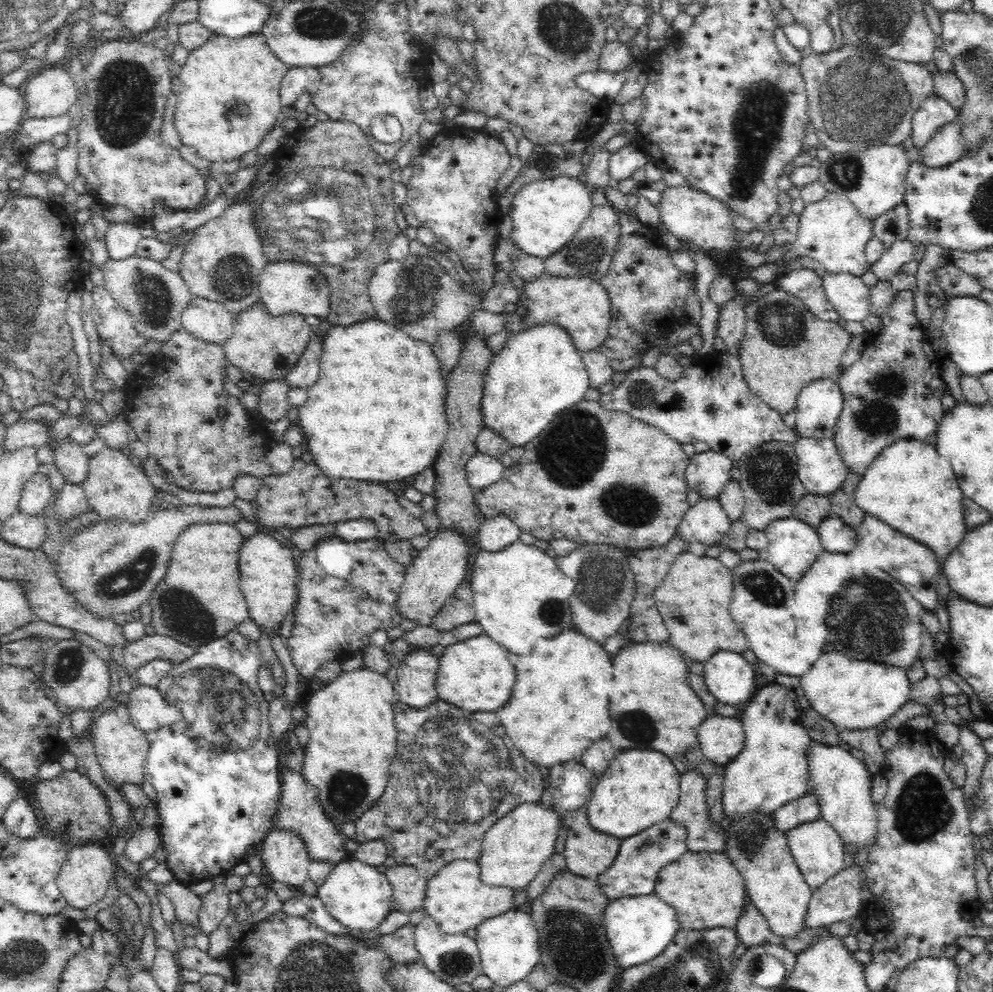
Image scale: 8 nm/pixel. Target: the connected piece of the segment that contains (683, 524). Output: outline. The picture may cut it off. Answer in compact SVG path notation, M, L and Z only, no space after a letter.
M700 501L683 514L675 537L683 544L701 542L711 551L726 539L731 521L719 501Z

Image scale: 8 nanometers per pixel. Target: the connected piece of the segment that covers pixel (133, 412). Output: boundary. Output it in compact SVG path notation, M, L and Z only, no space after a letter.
M182 328L165 340L164 352L172 354L174 360L158 364L152 386L138 392L127 416L140 442L146 444L150 457L175 480L176 486L192 492L212 493L232 488L234 478L242 474L257 478L270 476L272 469L266 461L266 448L254 443L258 440L258 428L254 428L254 420L250 419L253 415L244 414L242 406L236 404L238 399L228 396L222 388L220 378L224 378L226 359L221 344L200 340Z

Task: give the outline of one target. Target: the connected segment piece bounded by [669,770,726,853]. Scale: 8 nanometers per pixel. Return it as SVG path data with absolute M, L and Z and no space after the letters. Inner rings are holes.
M697 770L681 774L679 799L669 818L686 827L688 850L724 853L725 827L707 821L706 785L706 779Z

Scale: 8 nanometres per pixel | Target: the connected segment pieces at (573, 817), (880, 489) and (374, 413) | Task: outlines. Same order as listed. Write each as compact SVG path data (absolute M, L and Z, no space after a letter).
M585 808L566 814L564 857L567 867L575 875L596 882L614 864L622 840L594 830L588 824Z
M898 440L883 448L858 484L854 499L856 506L866 515L877 517L878 520L890 524L890 528L898 530L905 536L912 536L920 544L926 544L926 547L936 554L936 560L940 566L966 534L966 524L964 524L964 516L962 516L962 502L960 502L962 492L956 484L950 462L946 458L936 456L934 448L924 442Z
M375 316L373 319L363 320L347 327L334 325L330 328L326 338L323 340L319 369L320 372L316 382L313 382L312 386L307 388L306 402L302 406L297 407L299 415L296 419L296 424L302 429L304 438L302 447L312 455L314 465L318 467L322 474L332 479L350 479L352 481L369 481L381 484L407 479L424 472L426 468L433 467L434 461L437 460L438 451L446 438L448 423L445 417L445 379L441 371L441 365L431 346L428 346L426 342L408 338L402 332L402 329L396 328L395 325L390 325Z

